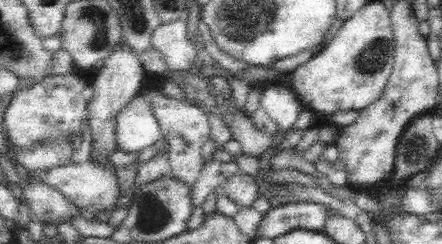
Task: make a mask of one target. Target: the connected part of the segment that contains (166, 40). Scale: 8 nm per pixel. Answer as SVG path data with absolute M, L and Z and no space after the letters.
M184 18L161 23L152 30L150 45L160 54L166 71L188 70L194 66L196 57L203 56L187 35L186 28Z

